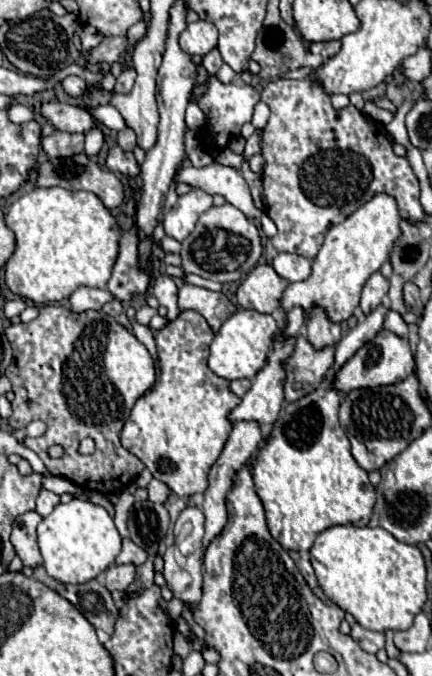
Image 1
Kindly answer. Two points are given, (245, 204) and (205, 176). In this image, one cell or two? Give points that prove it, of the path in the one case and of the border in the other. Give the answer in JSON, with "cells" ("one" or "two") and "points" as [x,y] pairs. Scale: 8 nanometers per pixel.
{"cells":"one","points":[[226,188]]}

